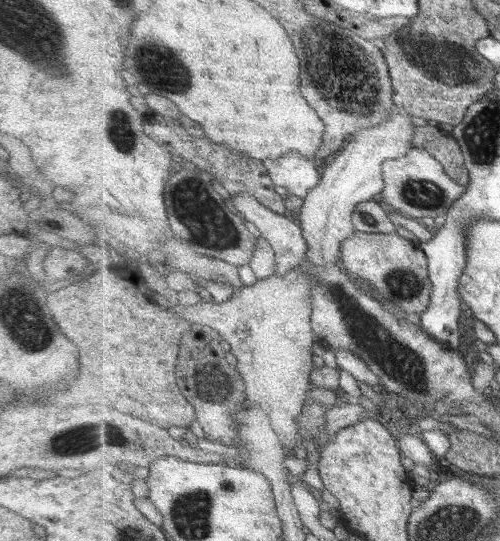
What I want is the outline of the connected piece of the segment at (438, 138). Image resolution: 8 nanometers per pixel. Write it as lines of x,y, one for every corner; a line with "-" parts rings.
437,125
416,126
413,146
432,153
458,184
470,184
470,172
465,165
461,144
450,132
439,129

